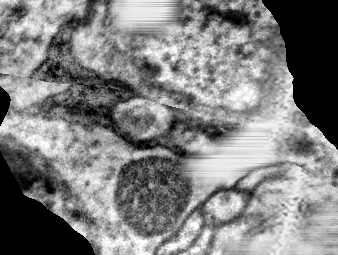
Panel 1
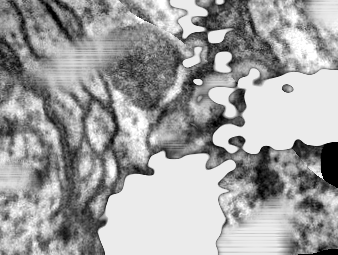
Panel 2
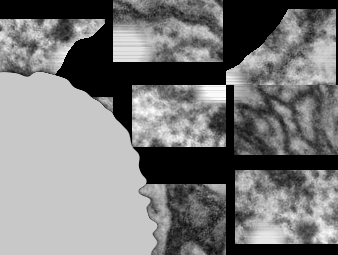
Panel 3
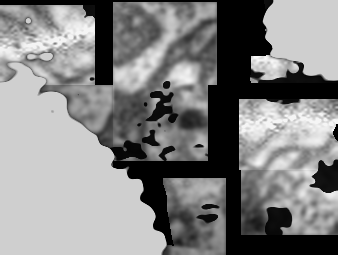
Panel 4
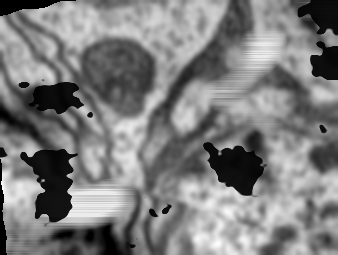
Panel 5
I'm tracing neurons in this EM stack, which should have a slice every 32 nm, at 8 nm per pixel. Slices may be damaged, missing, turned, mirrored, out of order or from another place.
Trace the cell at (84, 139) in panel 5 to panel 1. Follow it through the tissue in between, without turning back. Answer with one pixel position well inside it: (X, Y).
(224, 206)

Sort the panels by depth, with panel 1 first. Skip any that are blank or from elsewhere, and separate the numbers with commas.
1, 2, 3, 5, 4

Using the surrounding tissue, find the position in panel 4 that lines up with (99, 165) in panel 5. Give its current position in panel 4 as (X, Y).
(77, 67)

